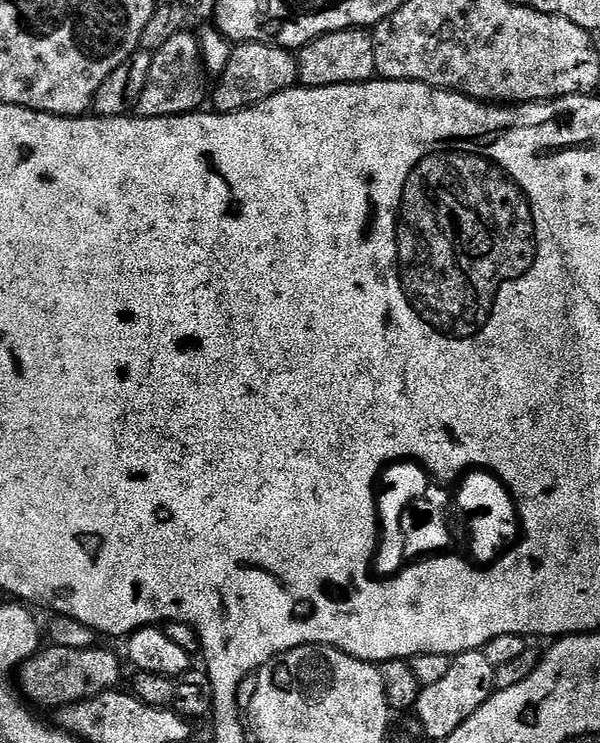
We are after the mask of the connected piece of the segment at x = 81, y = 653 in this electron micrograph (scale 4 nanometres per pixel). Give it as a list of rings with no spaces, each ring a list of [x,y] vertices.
[[[67,646],[41,647],[26,662],[22,662],[14,673],[14,683],[29,705],[41,704],[55,710],[67,704],[77,704],[86,698],[94,698],[103,692],[113,691],[123,674],[125,665],[108,648],[93,646],[86,649],[71,649]]]

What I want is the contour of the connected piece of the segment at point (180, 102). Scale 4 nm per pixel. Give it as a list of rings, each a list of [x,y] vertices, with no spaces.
[[[185,30],[174,34],[166,46],[154,53],[150,78],[146,82],[146,90],[142,90],[142,98],[136,103],[136,112],[144,118],[187,116],[197,111],[203,100],[205,103],[209,92],[210,76],[200,53],[199,35],[195,31]]]

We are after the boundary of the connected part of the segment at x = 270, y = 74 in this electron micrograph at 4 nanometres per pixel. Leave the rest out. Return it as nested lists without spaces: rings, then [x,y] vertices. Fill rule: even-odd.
[[[236,44],[230,54],[230,62],[226,62],[226,70],[222,70],[215,77],[214,87],[210,92],[210,104],[212,100],[211,107],[217,112],[237,112],[274,94],[297,87],[299,78],[298,59],[289,49],[280,48],[277,44]]]

